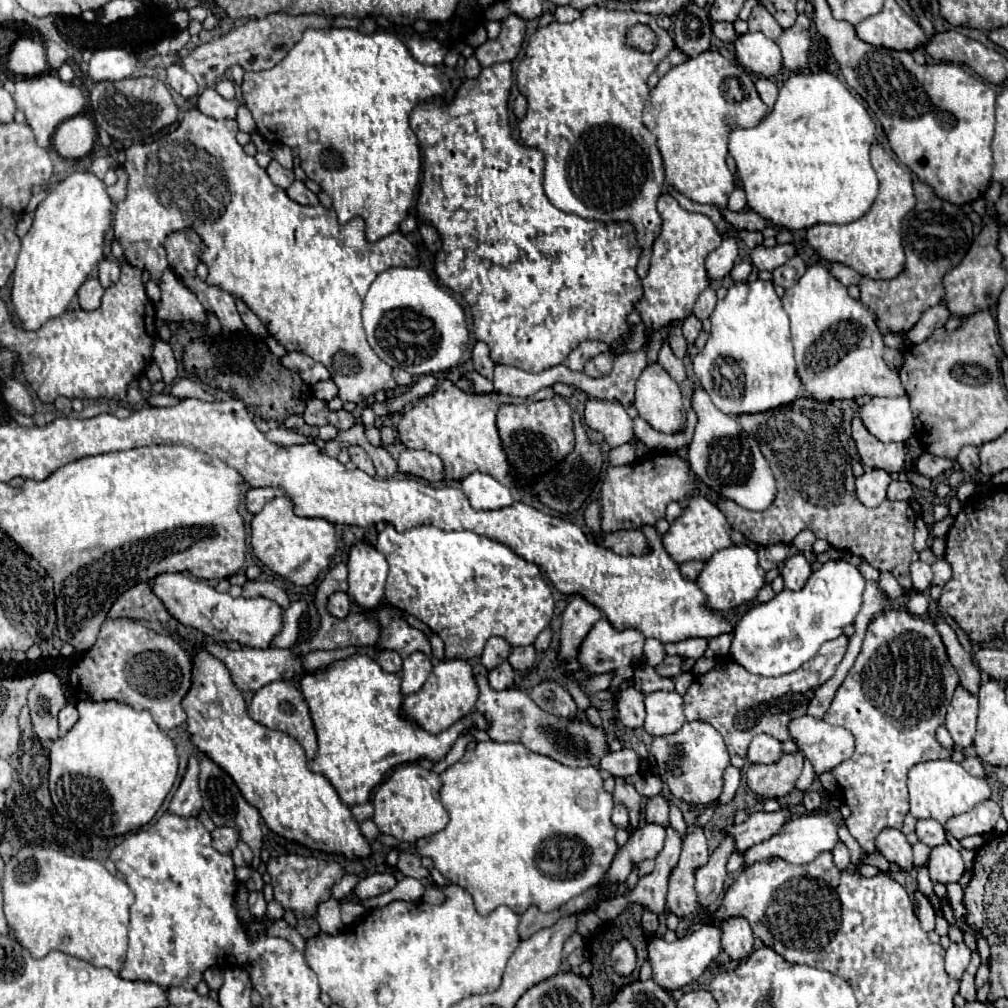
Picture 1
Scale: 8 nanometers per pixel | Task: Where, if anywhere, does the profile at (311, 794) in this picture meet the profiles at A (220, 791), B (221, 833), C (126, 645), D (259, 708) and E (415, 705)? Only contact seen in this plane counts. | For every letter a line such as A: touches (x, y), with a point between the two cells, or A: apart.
A: touches (235, 785)
B: apart
C: touches (188, 690)
D: touches (268, 726)
E: apart

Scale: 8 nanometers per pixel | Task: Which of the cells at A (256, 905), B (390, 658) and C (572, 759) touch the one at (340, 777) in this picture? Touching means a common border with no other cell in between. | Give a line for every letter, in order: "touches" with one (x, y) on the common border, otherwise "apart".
A: apart
B: touches (386, 670)
C: touches (485, 716)

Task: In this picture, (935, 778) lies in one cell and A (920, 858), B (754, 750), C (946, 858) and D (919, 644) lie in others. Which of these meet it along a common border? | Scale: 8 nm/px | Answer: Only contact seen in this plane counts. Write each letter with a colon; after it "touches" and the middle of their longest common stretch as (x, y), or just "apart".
A: apart
B: apart
C: apart
D: touches (910, 770)

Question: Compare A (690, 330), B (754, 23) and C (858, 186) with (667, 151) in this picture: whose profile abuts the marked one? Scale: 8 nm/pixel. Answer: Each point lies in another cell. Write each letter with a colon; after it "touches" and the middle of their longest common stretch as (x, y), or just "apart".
A: apart
B: apart
C: touches (743, 127)

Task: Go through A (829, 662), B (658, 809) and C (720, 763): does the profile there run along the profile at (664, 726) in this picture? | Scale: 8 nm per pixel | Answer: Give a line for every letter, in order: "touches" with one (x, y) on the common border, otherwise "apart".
A: touches (683, 708)
B: apart
C: touches (672, 732)

